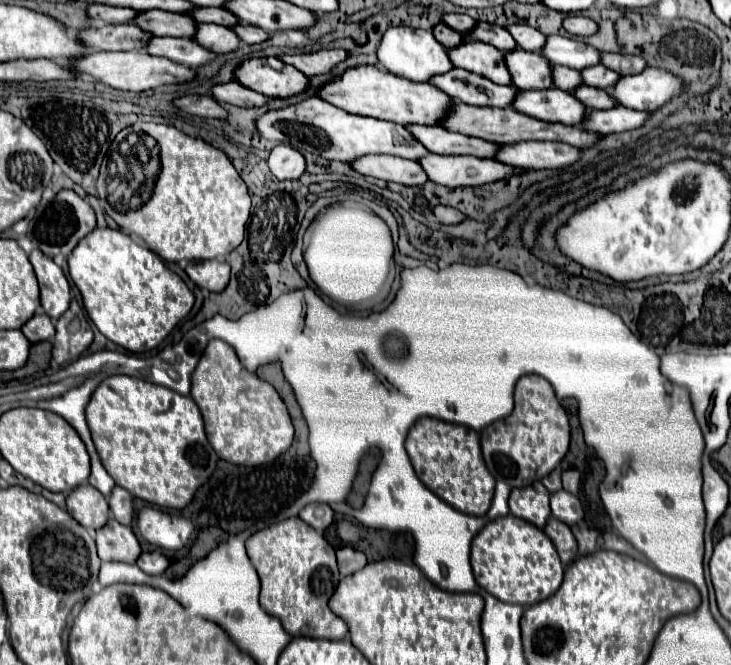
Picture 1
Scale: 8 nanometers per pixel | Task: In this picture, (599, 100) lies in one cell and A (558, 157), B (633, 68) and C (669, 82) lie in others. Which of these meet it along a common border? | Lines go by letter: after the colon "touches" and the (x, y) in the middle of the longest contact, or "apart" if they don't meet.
A: apart
B: apart
C: touches (614, 97)

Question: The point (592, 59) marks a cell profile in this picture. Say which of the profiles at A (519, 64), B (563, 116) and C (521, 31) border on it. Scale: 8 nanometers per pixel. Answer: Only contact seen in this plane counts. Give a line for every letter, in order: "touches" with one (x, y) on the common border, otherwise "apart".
A: touches (546, 58)
B: apart
C: touches (544, 43)

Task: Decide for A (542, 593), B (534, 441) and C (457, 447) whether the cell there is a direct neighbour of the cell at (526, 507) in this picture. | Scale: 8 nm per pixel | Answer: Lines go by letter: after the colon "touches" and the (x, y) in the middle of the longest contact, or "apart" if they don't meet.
A: touches (526, 520)
B: touches (526, 485)
C: apart

